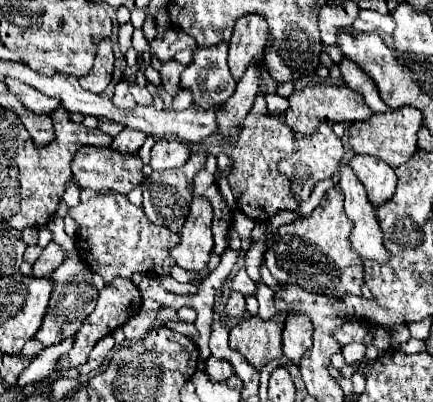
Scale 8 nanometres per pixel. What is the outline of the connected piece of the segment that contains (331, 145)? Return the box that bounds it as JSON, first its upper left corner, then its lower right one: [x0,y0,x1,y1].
[277,124,343,202]

